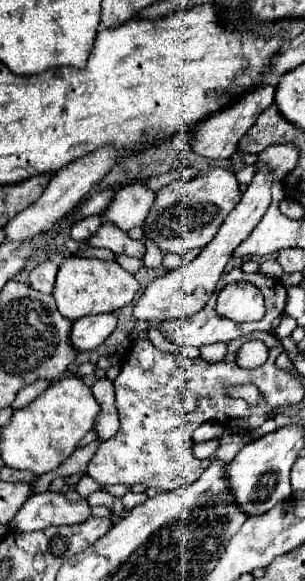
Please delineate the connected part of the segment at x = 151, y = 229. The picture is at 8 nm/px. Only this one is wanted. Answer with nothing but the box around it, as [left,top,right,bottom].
[142,167,238,257]

